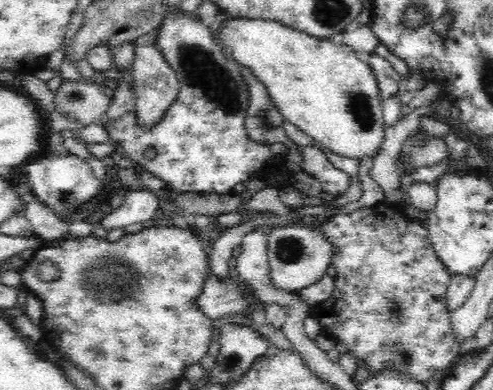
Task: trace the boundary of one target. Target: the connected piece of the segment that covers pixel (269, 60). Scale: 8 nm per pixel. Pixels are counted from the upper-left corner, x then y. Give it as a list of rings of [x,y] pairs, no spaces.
[[[226,16],[221,31],[214,35],[231,60],[251,69],[253,76],[265,85],[284,119],[312,136],[323,149],[351,159],[363,159],[365,155],[375,158],[383,145],[386,125],[383,122],[381,90],[375,72],[364,56],[337,40],[318,38],[268,19]]]

